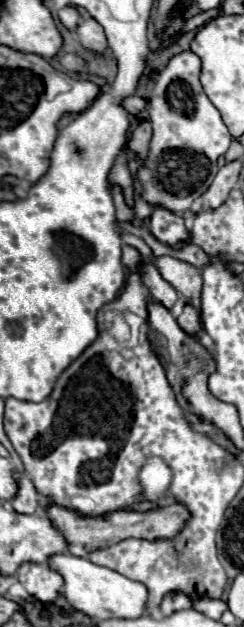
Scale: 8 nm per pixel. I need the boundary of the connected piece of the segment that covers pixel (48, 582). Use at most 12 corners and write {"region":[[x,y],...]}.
{"region":[[20,565],[26,591],[46,605],[56,601],[64,579],[48,565]]}

